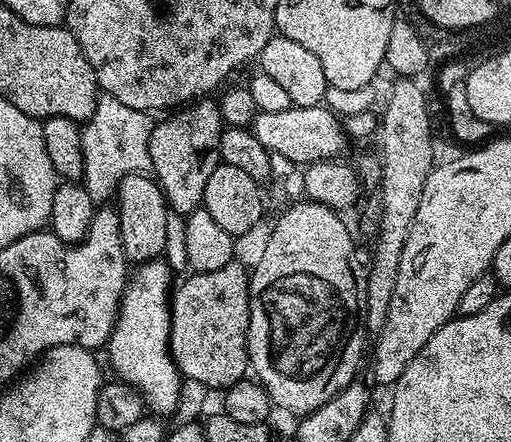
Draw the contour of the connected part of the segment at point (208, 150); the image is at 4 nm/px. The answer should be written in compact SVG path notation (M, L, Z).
M197 99L175 111L169 112L165 121L157 120L152 126L150 135L150 163L154 180L160 184L160 190L168 200L168 208L173 213L187 215L201 208L206 183L210 175L214 175L220 160L220 134L225 128L224 120L220 117L217 102L212 99Z

